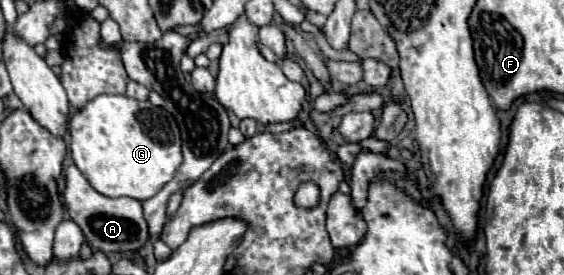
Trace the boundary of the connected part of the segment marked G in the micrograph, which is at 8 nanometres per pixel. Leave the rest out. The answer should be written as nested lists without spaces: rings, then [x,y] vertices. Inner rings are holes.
[[[99,95],[91,99],[69,117],[69,135],[73,163],[91,187],[107,197],[133,197],[137,201],[147,201],[175,177],[175,171],[183,163],[179,127],[173,115],[163,107],[155,107],[151,101],[137,101],[127,95]]]

